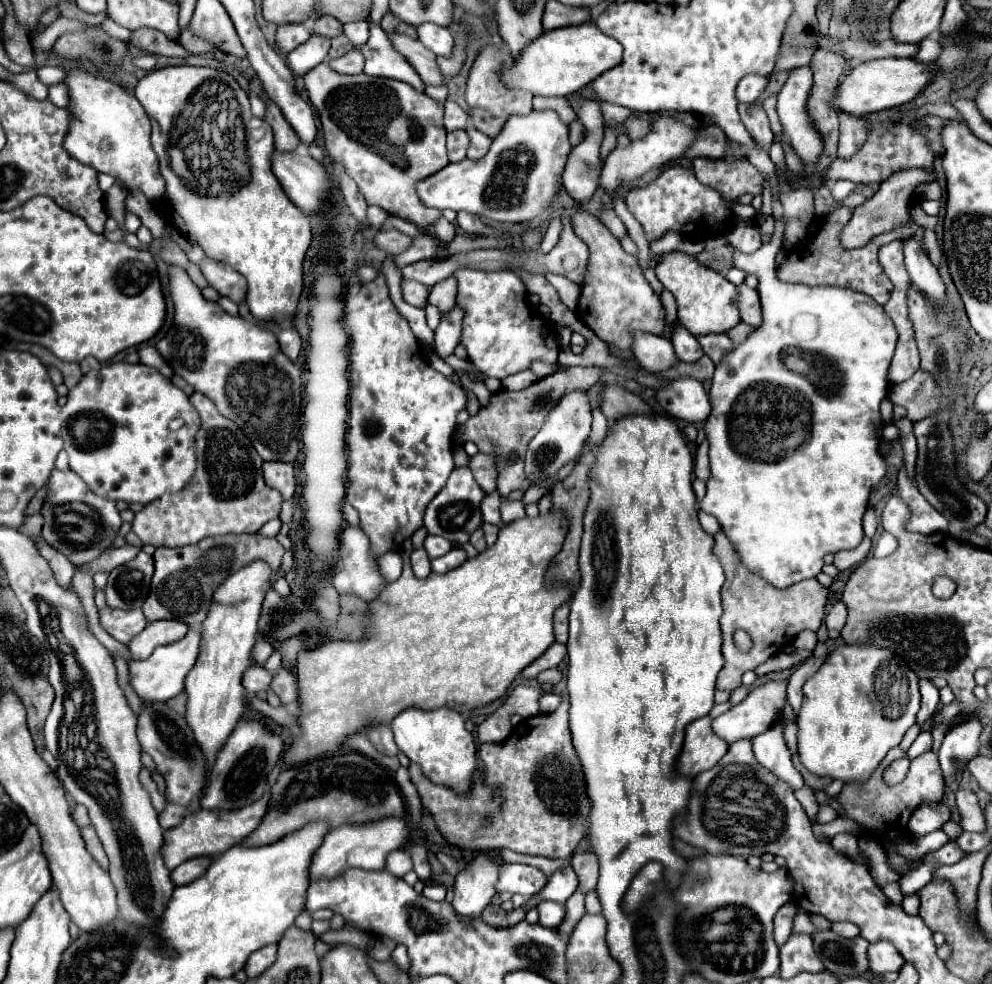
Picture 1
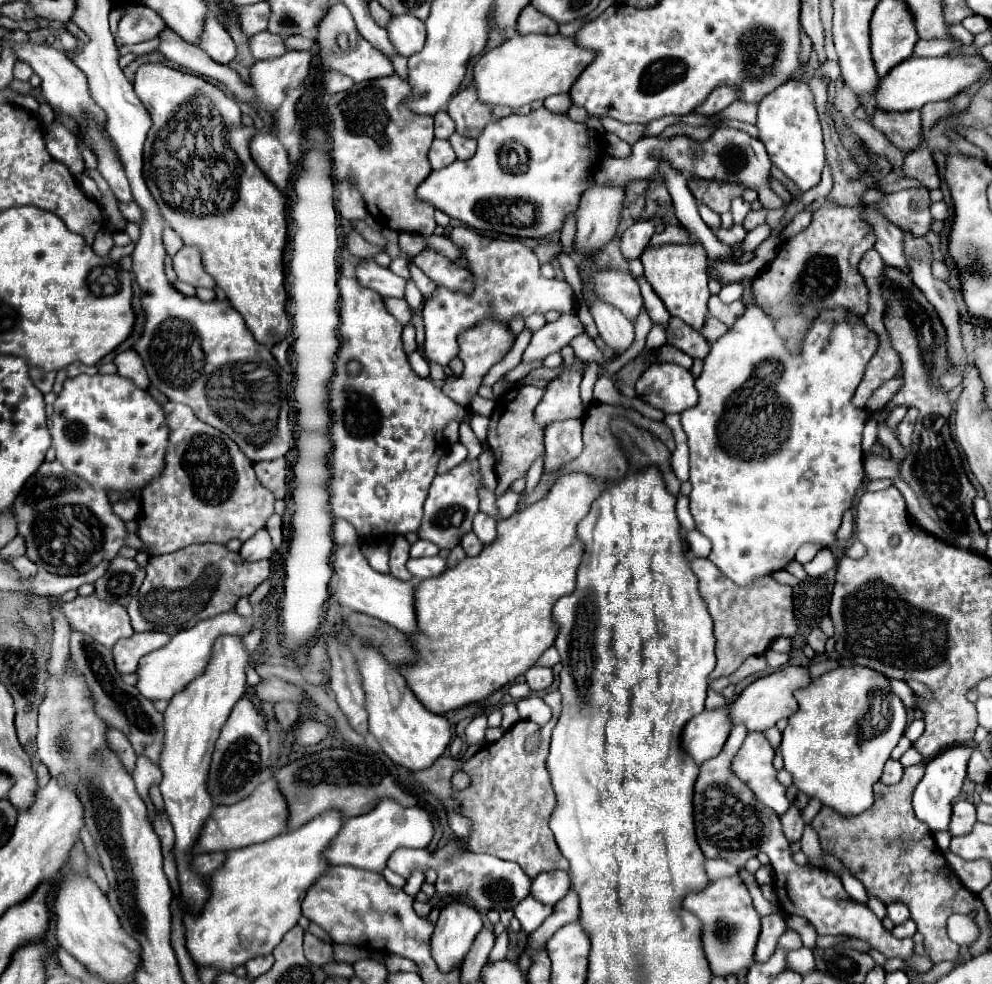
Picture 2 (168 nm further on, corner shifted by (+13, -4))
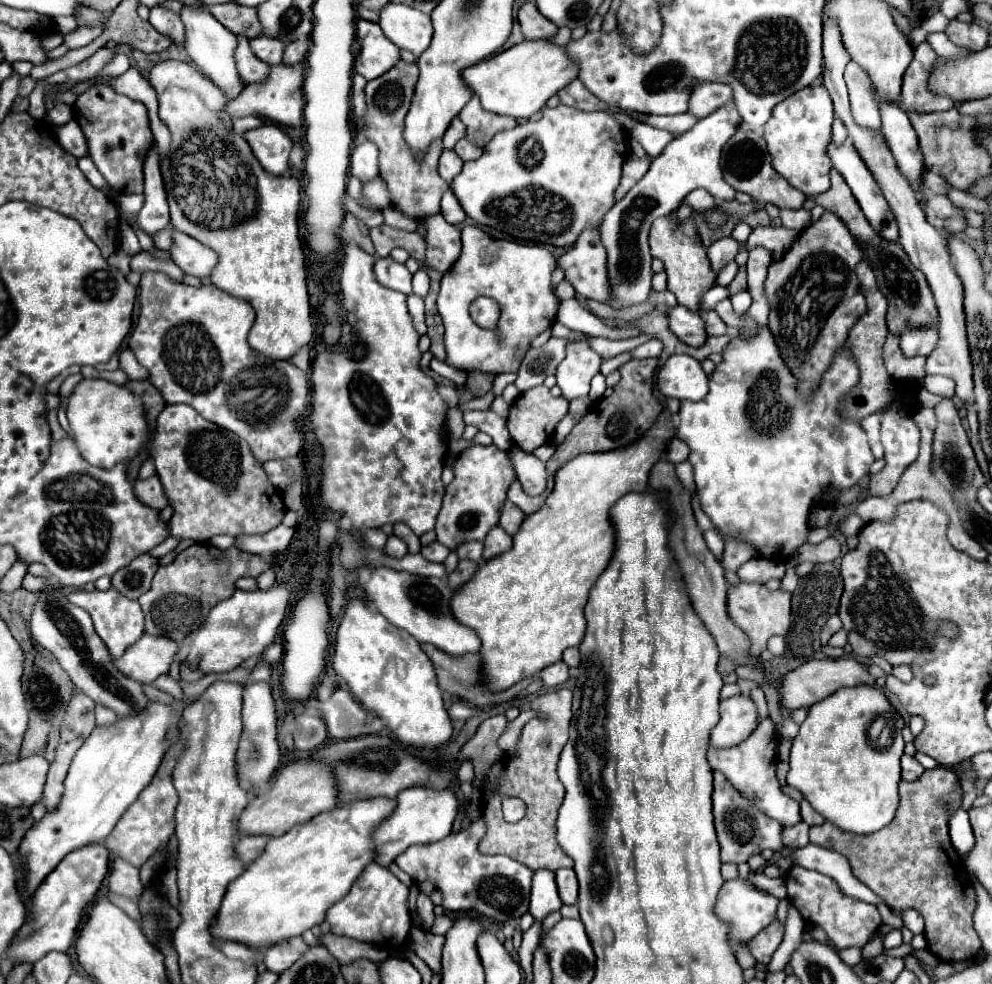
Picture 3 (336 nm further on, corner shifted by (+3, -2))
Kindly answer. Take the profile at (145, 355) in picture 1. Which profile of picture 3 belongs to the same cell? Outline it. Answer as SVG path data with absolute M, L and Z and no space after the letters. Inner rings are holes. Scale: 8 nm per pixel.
M125 349L125 351L121 351L121 355L119 355L119 367L129 375L129 379L149 379L149 371L143 367L143 365L139 365L139 361L135 359L135 355L133 355L133 351L131 349Z

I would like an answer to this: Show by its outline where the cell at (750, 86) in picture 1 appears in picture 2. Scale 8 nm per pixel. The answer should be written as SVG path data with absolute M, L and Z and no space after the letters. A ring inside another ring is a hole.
M717 87L711 91L711 95L695 107L695 113L701 113L701 115L715 115L719 113L721 109L725 109L727 105L731 105L735 99L735 89L733 87Z

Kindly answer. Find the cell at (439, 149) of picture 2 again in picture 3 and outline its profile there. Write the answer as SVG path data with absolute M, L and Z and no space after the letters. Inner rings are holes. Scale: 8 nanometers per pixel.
M443 149L441 157L439 157L439 175L441 175L447 183L451 183L451 179L461 171L461 167L463 167L461 157L457 157L457 153L453 153L453 151L449 151L449 149Z

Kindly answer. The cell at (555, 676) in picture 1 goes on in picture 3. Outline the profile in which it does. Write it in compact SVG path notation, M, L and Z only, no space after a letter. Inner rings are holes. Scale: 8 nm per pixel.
M557 661L557 663L549 665L547 669L543 669L539 673L539 677L543 679L545 687L557 687L557 685L563 685L569 679L569 667L563 661Z

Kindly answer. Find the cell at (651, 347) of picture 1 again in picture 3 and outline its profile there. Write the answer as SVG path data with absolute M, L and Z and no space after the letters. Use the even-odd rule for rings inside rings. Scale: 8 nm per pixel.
M599 227L583 229L577 243L559 257L557 265L563 267L565 279L583 297L611 305L609 299L609 275L607 275L607 253L601 245Z

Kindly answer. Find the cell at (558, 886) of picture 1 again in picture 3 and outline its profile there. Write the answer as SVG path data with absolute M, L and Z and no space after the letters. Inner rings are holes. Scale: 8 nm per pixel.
M559 869L555 871L555 881L557 881L557 889L559 889L559 897L565 905L573 905L577 903L577 877L573 869Z

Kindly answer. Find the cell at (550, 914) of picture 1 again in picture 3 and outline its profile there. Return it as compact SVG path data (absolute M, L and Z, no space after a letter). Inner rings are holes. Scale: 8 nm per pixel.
M539 869L533 875L533 889L531 889L531 905L529 913L535 921L543 921L549 913L561 909L561 899L557 895L555 873Z

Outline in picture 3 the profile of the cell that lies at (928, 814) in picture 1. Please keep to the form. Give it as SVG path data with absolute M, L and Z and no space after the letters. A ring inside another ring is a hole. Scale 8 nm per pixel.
M957 807L957 809L951 811L951 815L949 815L949 835L951 835L953 847L959 853L965 853L965 851L973 849L975 837L973 837L971 825L969 825L967 811L963 807Z

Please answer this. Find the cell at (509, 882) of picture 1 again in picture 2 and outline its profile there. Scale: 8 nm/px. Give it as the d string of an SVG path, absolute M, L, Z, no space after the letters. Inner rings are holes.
M459 839L449 841L445 847L441 847L435 853L427 849L401 847L389 857L387 867L405 879L409 879L415 869L419 871L435 869L437 871L437 883L435 883L437 895L453 895L457 899L465 899L475 909L485 911L485 913L491 909L497 909L497 911L513 909L521 899L529 895L529 889L531 889L531 879L523 873L523 869L517 863L503 861L487 853L471 853L463 847Z

